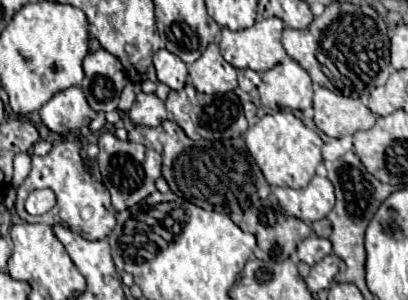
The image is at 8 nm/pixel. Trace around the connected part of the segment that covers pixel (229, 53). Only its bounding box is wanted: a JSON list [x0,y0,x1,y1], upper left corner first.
[221,17,287,73]

